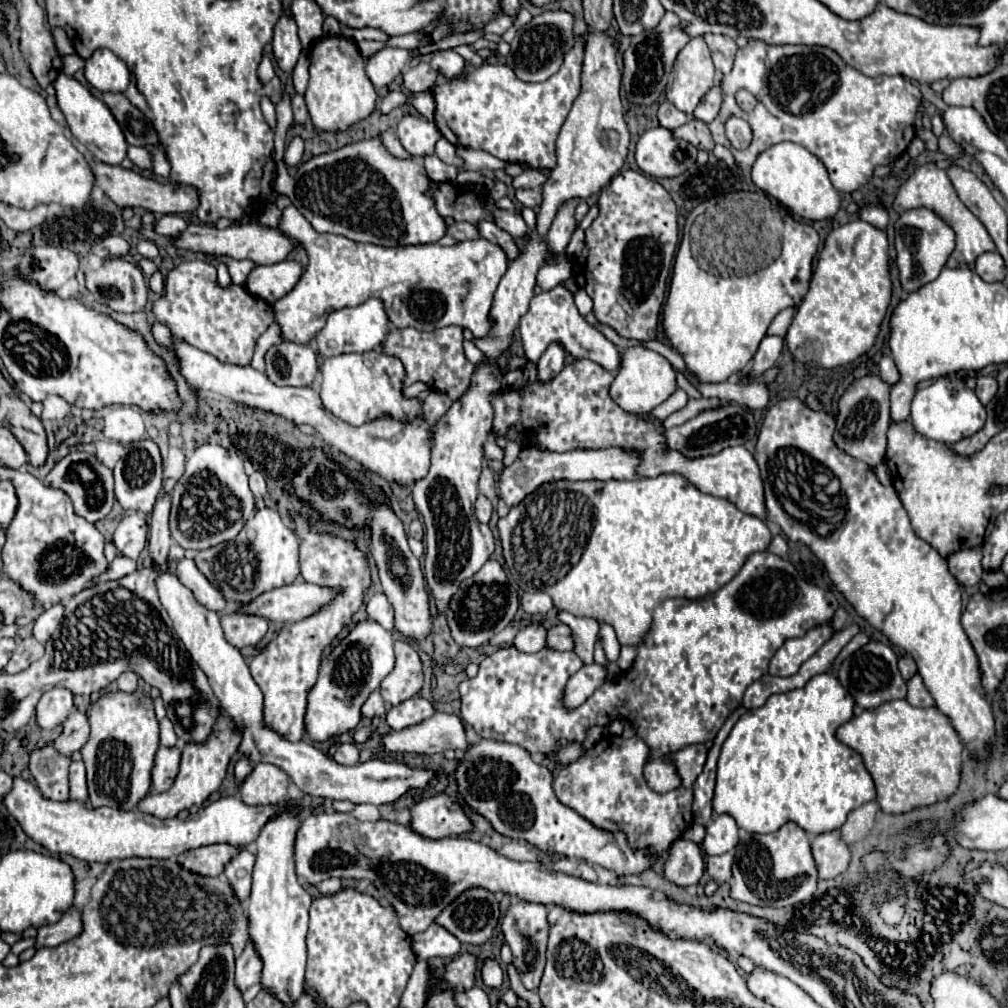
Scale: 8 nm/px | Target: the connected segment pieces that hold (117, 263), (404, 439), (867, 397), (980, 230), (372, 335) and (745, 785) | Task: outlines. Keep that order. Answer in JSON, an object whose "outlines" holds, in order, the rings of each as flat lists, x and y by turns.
{"outlines":[[[120,257,118,259,106,259,100,269,88,271,86,273,86,287,94,295,94,301,108,305,110,309,120,311,120,313,142,311,146,301,148,301,148,287,146,287,146,281,144,281,140,267,128,263]],[[152,321,152,333,154,333,154,337,160,345,174,349,176,357,180,359,182,375,196,389,228,395,238,403,282,415,282,417,286,417,286,419,290,419,298,425,308,423,322,435,322,439,328,445,332,445,334,449,338,449,338,451,346,453,348,457,360,461,372,473,376,473,384,479,396,481,400,485,410,485,416,479,422,479,424,471,428,471,428,455,430,455,430,451,428,451,428,431,430,431,432,423,436,423,436,419,440,419,440,415,444,415,444,411,448,411,448,407,452,405,448,395,444,395,436,389,432,389,430,395,424,399,424,419,416,419,412,423,402,425,400,421,384,415,384,417,380,417,372,423,364,423,362,427,352,427,352,425,344,423,342,419,338,419,336,415,332,415,322,405,318,391,314,391,312,387,278,387,266,377,266,373,260,373,260,371,252,369,250,365,248,367,236,367,236,365,230,365,230,363,220,363,212,355,208,355,208,353,204,353,196,347,188,347,188,343,176,343,172,339,168,327,164,327,162,323]],[[868,373,852,381,846,393,838,399,836,431,832,439,836,447,846,455,856,457,870,467,876,467,884,459,888,423,890,423,890,383,886,383,880,375]],[[934,161,914,169,914,173,900,185,892,207,894,207,894,211,900,211,900,213,908,211,908,209,914,209,914,207,926,207,926,209,934,211,940,219,944,219,954,229,954,233,956,233,956,247,954,247,952,255,948,257,946,267,974,267,974,261,976,261,978,255,982,255,986,251,996,251,996,245,992,243,986,227,958,199,956,189,954,189,952,181,948,179,946,171,938,169]],[[368,299,356,307,344,307,344,309,332,311,328,315,324,329,320,329,316,335,318,353,322,357,336,357,342,353,372,351,374,347,378,347,384,341,386,327,388,327,388,317,386,317,386,311,384,311,384,305,380,303,380,299]],[[820,673,804,687,770,695,762,707,746,711,722,745,712,801,714,811,732,815,738,827,750,833,772,833,788,821,794,821,814,835,840,829,850,811,876,797,874,781,866,771,862,757,840,743,834,735,842,723,852,719,852,709,854,699,844,691,844,687,840,687,838,679,830,673]]]}

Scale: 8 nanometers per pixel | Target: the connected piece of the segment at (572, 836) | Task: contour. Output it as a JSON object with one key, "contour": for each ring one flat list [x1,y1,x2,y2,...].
{"contour":[[492,739,472,741,454,769,454,779,464,803,486,817,504,837,524,839,540,851,584,859,616,873,638,875,654,865,648,851,632,851,628,847,628,839,622,831,600,831,576,811,562,805,552,791,552,773,548,767,532,761,532,755,520,745]]}

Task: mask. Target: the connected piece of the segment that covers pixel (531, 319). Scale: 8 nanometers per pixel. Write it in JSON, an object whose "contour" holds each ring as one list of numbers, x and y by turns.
{"contour":[[556,285,532,297,528,313,520,321,520,335,524,343,524,353,530,361,538,361,550,343,558,343,574,359,590,359,602,365,606,371,616,371,620,367,620,351,612,341,608,341,600,331,582,317,574,305,572,293,564,285]]}

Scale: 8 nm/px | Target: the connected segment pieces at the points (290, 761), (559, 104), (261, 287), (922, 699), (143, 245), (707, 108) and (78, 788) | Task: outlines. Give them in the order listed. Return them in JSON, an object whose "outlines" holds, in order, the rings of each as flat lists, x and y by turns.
{"outlines":[[[162,573,160,579,156,581,160,601,164,609,168,611,174,631,180,637,180,641,186,645,190,651,192,659,196,665,206,673,214,695,222,703,222,711,226,717,232,719,234,729,240,731,242,741,238,745,238,753,248,757,250,763,272,763,280,767,296,787,300,787,304,793,314,795,314,797,324,797,324,799,348,799,352,803,372,803,372,805,386,805,394,803,398,797,402,797,410,787,426,787,432,779,434,773,426,769,412,769,404,763,388,763,382,759,370,759,366,763,356,763,352,767,338,765,334,759,324,755,320,749,316,749,308,741,298,741,292,743,284,739,278,731,270,729,264,723,264,695,256,681,250,675,250,669,246,665,246,659,242,657,240,649,230,645,224,639,222,627,220,627,220,617,214,611,208,611,206,607,200,607,196,603,192,591,184,587,176,575,172,573]],[[576,41,560,71,542,83,512,79,512,69,504,63,484,63,466,79,436,85,432,87,436,127,452,145,482,149,502,161,520,161,534,169,552,169,556,167,556,137,580,93,582,57,584,43]],[[280,261,266,267,254,267,246,279,246,287,252,295,274,305,280,297,290,293,302,275,302,267,296,261]],[[918,673,906,685,908,685,906,699,910,705,914,705,914,707,932,707,934,705,934,699,932,699,930,691,924,687,922,677]],[[142,239,142,241,138,243,138,253,140,253,142,257,156,259,156,257,158,257,158,247,156,247,152,241,148,241,148,239]],[[714,85,714,89,698,103,698,107,694,109,692,117,698,119,698,121,704,121,704,123,710,123,718,115,720,103,722,103,722,99,720,99,720,85]],[[72,761,72,765,70,765,70,799,88,801,86,771,84,771,82,761]]]}

